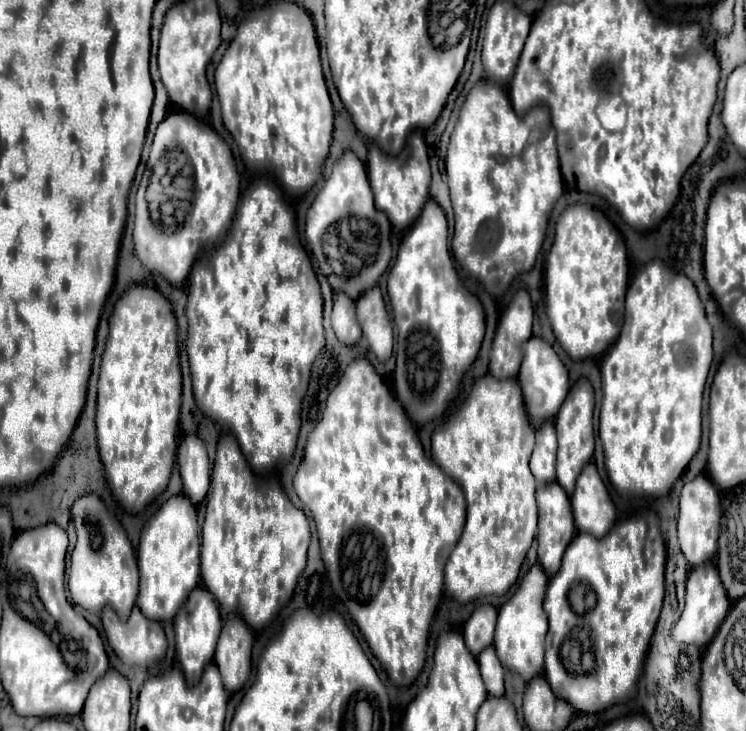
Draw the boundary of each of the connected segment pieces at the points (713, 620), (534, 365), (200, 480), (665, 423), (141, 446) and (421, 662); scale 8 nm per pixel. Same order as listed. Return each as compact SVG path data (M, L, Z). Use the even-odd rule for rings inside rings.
M713 562L705 564L705 568L693 568L689 572L687 580L687 596L685 596L685 608L681 612L681 618L673 626L673 640L681 644L695 644L697 648L707 648L709 642L713 640L717 628L725 620L729 612L729 598L725 596L725 588L721 584L721 578L717 576L717 568Z
M531 338L525 342L525 354L523 354L523 364L519 370L519 386L523 390L523 400L525 400L525 412L531 420L533 426L541 426L547 420L553 420L569 392L569 372L557 352L543 342L541 338Z
M185 436L177 452L179 472L183 480L183 494L199 504L209 490L209 458L205 444L197 436Z
M651 260L633 278L633 282L627 290L625 322L623 322L621 336L619 336L617 344L613 344L613 348L609 348L609 352L605 352L605 356L601 360L603 402L601 402L601 414L599 414L599 420L601 420L599 438L603 442L605 468L607 468L609 482L619 494L639 494L639 496L645 494L645 496L651 496L651 498L661 498L661 496L667 496L671 492L673 484L683 474L683 470L687 468L687 464L691 462L691 458L695 456L695 452L699 450L699 444L701 444L701 402L703 402L703 388L705 388L705 380L707 380L707 374L709 374L711 360L713 360L711 326L705 318L705 310L701 308L701 300L697 296L697 290L693 288L693 282L687 276L669 272L669 268L665 268L665 264L661 264L659 260Z
M131 286L115 304L109 318L109 338L103 352L97 392L97 446L107 484L119 504L137 514L145 510L169 484L177 452L177 424L181 406L181 368L177 348L177 322L167 298L153 286Z
M367 358L353 360L353 364L349 364L349 368L345 370L345 376L339 380L335 390L329 394L323 418L319 420L319 424L315 426L315 430L307 438L305 456L303 456L303 462L295 474L293 486L295 486L299 500L309 508L309 512L313 514L313 520L317 524L321 558L327 568L327 576L329 576L333 592L347 606L351 618L355 620L361 634L365 636L371 652L377 656L377 660L381 662L381 666L385 668L385 672L389 674L393 684L395 686L411 686L425 666L427 636L429 636L429 628L435 618L435 610L437 610L437 604L439 604L439 598L443 592L445 560L449 558L449 552L455 548L455 544L463 532L463 526L465 526L465 496L463 496L461 488L457 488L457 484L453 484L453 480L449 480L449 476L445 476L441 472L441 468L437 468L437 464L433 464L433 458L425 456L423 446L417 438L417 432L415 432L411 420L405 416L405 412L401 412L401 404L397 404L397 400L391 396L389 388L383 384L381 376L375 372L375 368L369 364Z

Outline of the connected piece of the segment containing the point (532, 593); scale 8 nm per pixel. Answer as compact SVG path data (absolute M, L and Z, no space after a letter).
M535 564L521 580L515 594L501 606L497 628L495 628L495 652L503 668L519 674L523 682L543 674L543 654L545 654L545 634L547 634L547 616L543 610L543 598L549 578L543 568Z

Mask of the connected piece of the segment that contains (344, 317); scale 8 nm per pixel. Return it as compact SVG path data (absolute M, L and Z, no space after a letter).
M335 296L331 324L335 330L335 336L345 346L355 346L361 340L361 326L355 318L355 302L349 300L349 296Z

